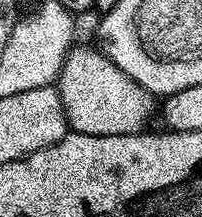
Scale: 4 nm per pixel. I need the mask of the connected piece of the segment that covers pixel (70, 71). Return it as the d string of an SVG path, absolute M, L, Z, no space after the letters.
M79 44L68 51L60 68L57 89L67 115L67 125L76 134L138 134L155 110L156 99L150 91L123 72L102 49L94 50L91 46Z

